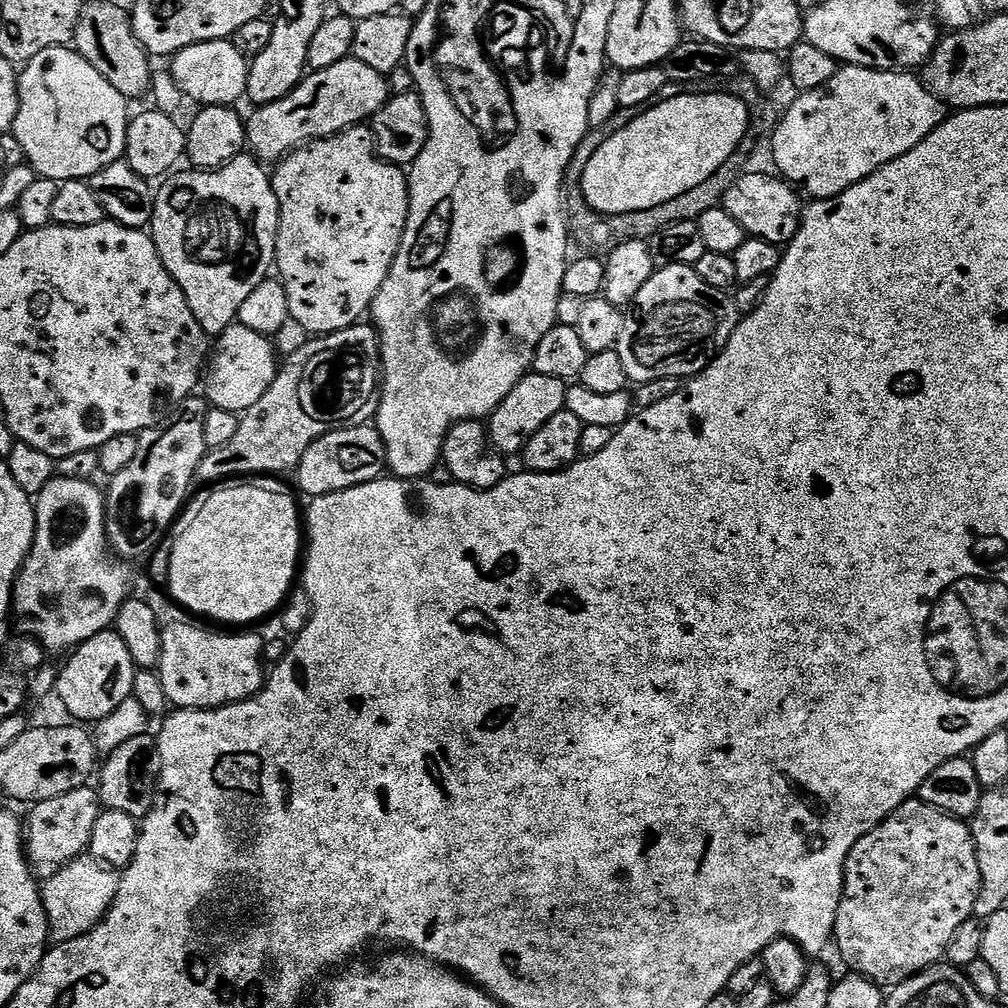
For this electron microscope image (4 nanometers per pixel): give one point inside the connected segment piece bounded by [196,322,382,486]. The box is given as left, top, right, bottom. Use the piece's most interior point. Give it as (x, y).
(333, 382)

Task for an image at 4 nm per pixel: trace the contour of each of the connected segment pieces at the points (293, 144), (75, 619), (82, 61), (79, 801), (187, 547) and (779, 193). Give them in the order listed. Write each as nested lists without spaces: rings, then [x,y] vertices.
[[[355,58],[334,62],[334,66],[309,71],[296,89],[286,94],[286,98],[259,105],[256,113],[246,120],[247,143],[257,160],[279,162],[287,153],[303,148],[313,140],[325,140],[328,136],[371,121],[389,99],[385,73]]]
[[[57,475],[35,497],[36,529],[30,554],[12,586],[12,608],[20,616],[25,633],[39,640],[45,653],[75,650],[82,642],[94,638],[94,634],[109,631],[116,623],[118,610],[129,599],[132,588],[132,572],[127,563],[117,562],[108,546],[104,506],[106,496],[95,488],[92,480],[79,480]]]
[[[61,46],[59,48],[47,48],[38,54],[34,54],[34,58],[30,58],[23,65],[18,79],[20,82],[20,105],[18,106],[18,118],[14,122],[11,133],[16,136],[18,142],[21,144],[21,148],[24,151],[24,159],[35,170],[37,177],[57,182],[87,180],[89,176],[98,174],[98,170],[117,163],[123,157],[130,119],[130,111],[128,112],[129,101],[118,90],[114,90],[114,86],[110,86],[110,82],[106,82],[106,78],[102,78],[102,74],[98,74],[98,70],[94,70],[94,66],[90,66],[90,62],[86,62],[86,58],[82,58],[75,47]]]
[[[85,786],[70,790],[70,794],[58,794],[58,798],[37,800],[31,805],[32,813],[24,824],[24,847],[32,871],[37,877],[47,878],[58,874],[70,861],[89,851],[88,843],[94,834],[94,822],[98,822],[102,805],[99,791]]]
[[[228,482],[223,486],[213,487],[211,490],[200,490],[200,492],[187,501],[186,507],[181,511],[174,524],[174,533],[171,537],[172,549],[170,550],[170,578],[168,579],[167,591],[172,591],[172,596],[184,608],[197,612],[200,616],[213,616],[221,620],[221,625],[240,624],[236,626],[252,626],[255,620],[268,616],[272,611],[279,609],[285,603],[290,589],[293,587],[292,579],[297,579],[298,565],[302,560],[302,512],[296,509],[296,504],[284,492],[275,492],[272,488],[259,488],[256,482]]]
[[[748,170],[737,176],[730,190],[726,190],[722,207],[728,211],[730,218],[735,218],[744,227],[748,236],[757,236],[771,244],[787,246],[800,229],[801,193],[779,175],[771,175]]]

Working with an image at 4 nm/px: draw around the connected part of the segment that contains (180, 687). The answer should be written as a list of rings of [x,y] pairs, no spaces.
[[[196,624],[163,625],[160,637],[160,688],[166,699],[176,708],[220,708],[224,704],[237,704],[239,700],[251,700],[261,688],[266,679],[266,668],[260,661],[260,640],[252,630],[240,630],[237,636],[231,636],[231,631],[211,632],[208,628],[199,628]]]

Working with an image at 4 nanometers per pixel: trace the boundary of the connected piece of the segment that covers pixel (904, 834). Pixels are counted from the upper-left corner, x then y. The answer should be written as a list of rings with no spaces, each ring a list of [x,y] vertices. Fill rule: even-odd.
[[[913,798],[904,803],[896,812],[890,813],[874,830],[870,830],[850,850],[848,861],[844,867],[844,893],[842,902],[838,906],[838,918],[836,919],[836,931],[834,933],[834,948],[840,951],[840,956],[849,964],[853,973],[868,977],[875,984],[881,986],[895,986],[903,980],[909,980],[926,968],[933,967],[937,962],[943,961],[946,949],[954,930],[962,926],[962,922],[973,919],[972,911],[974,902],[978,898],[980,889],[980,871],[978,870],[978,858],[976,847],[972,841],[972,829],[963,819],[951,816],[948,812],[938,810],[934,806],[925,804],[919,798]]]

